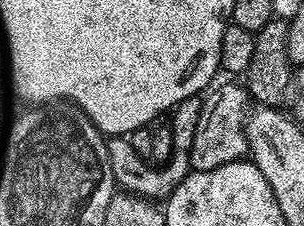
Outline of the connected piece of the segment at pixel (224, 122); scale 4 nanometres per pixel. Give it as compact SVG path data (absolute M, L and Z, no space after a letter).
M226 81L230 82L224 83L223 86L215 85L202 98L200 120L196 124L196 136L192 136L190 149L191 170L220 168L229 162L241 162L247 157L250 145L246 139L246 120L252 99L245 85L238 83L237 86L234 83L237 81Z

